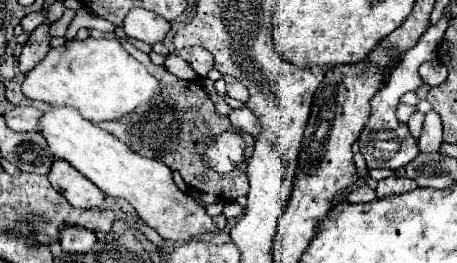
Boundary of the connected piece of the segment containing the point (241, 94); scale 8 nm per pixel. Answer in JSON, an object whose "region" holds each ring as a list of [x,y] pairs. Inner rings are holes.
{"region":[[[223,76],[223,80],[227,82],[227,96],[229,96],[229,98],[243,100],[243,102],[249,98],[249,92],[245,90],[245,86],[243,86],[237,78],[233,78],[233,76]]]}

